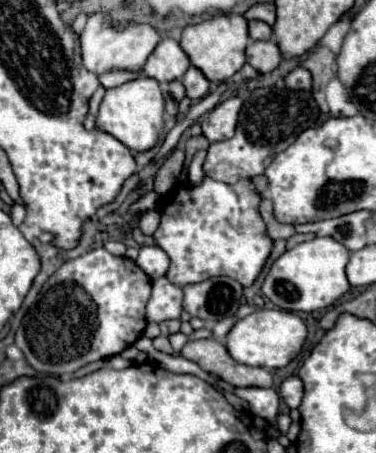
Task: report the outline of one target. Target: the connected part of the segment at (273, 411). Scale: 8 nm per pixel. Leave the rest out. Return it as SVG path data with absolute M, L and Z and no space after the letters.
M247 387L247 389L229 389L237 397L249 403L251 413L263 417L273 429L277 429L277 416L279 415L279 395L273 389L259 389L259 387Z

